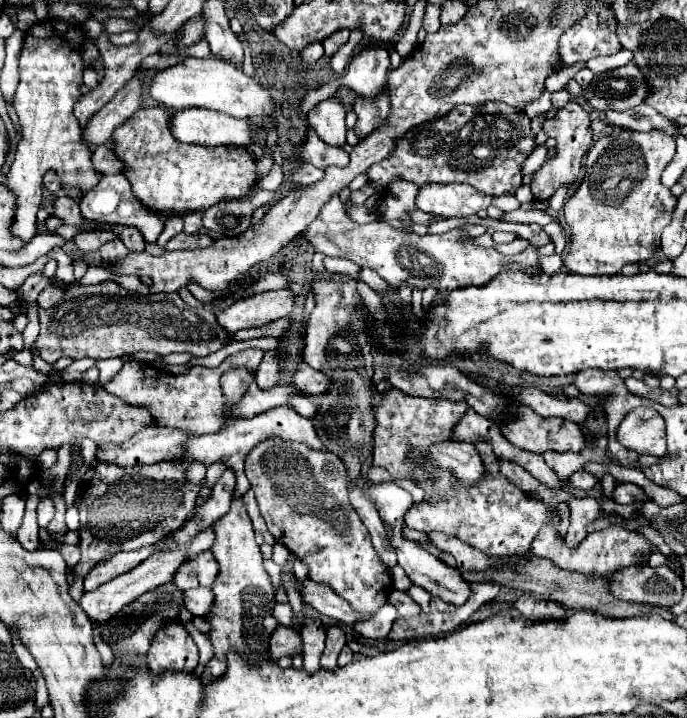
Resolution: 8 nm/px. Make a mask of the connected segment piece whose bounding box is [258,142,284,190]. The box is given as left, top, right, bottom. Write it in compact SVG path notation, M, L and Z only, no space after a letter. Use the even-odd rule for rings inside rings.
M278 142L274 149L273 160L274 165L270 172L268 172L268 176L264 176L264 178L258 182L258 186L260 186L262 190L278 190L278 186L280 186L284 180L284 174L282 172L283 157L281 146Z

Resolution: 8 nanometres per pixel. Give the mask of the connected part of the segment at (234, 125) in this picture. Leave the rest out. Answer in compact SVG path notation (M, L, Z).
M204 108L174 112L170 118L170 132L184 144L200 146L250 146L256 138L248 120L236 120Z

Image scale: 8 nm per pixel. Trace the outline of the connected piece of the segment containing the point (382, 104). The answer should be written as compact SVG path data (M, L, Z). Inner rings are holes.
M382 94L382 98L378 98L378 100L356 98L356 104L354 104L354 112L358 116L358 122L356 122L356 128L354 128L356 136L362 140L370 132L374 132L382 122L386 122L386 120L380 120L378 116L388 118L388 110L390 110L388 94Z

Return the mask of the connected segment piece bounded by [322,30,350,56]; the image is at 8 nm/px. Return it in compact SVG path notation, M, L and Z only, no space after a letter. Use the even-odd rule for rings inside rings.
M340 30L340 32L334 32L328 40L324 40L322 46L326 50L326 56L334 56L338 52L338 48L348 42L348 36L350 36L348 30Z

